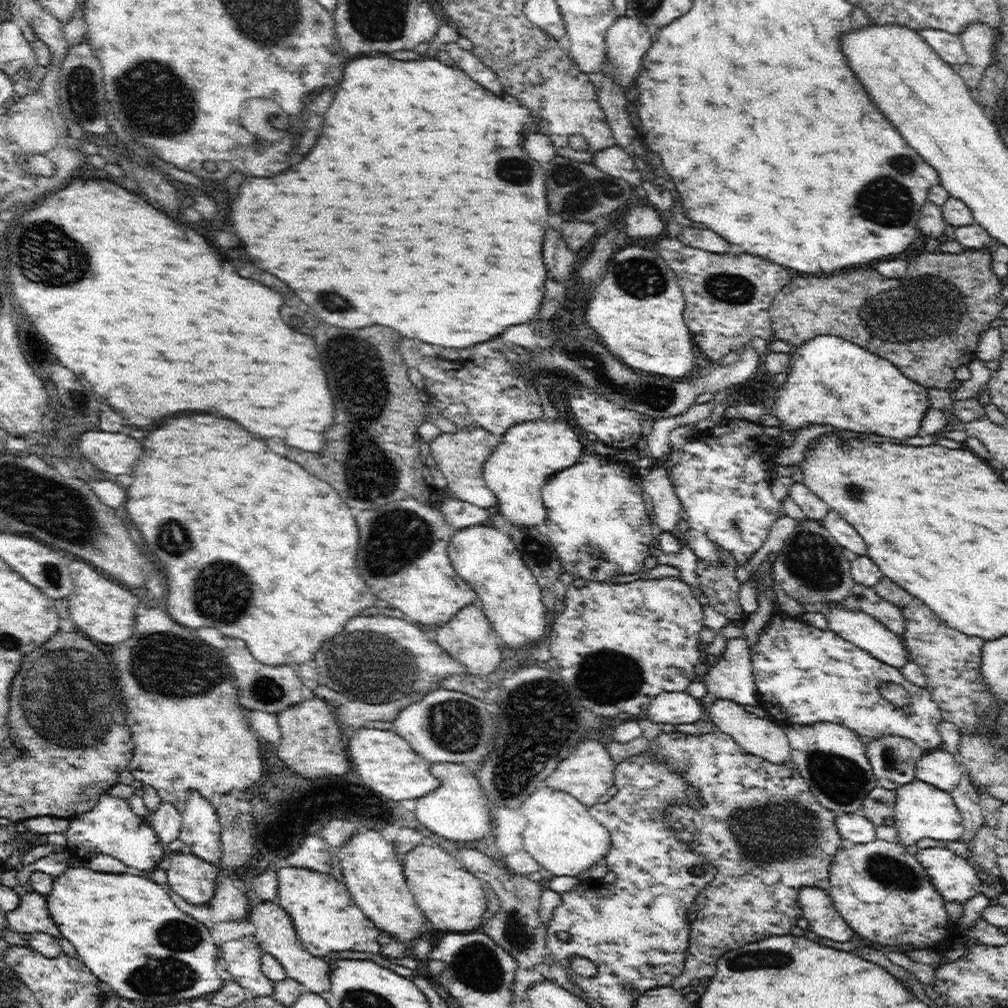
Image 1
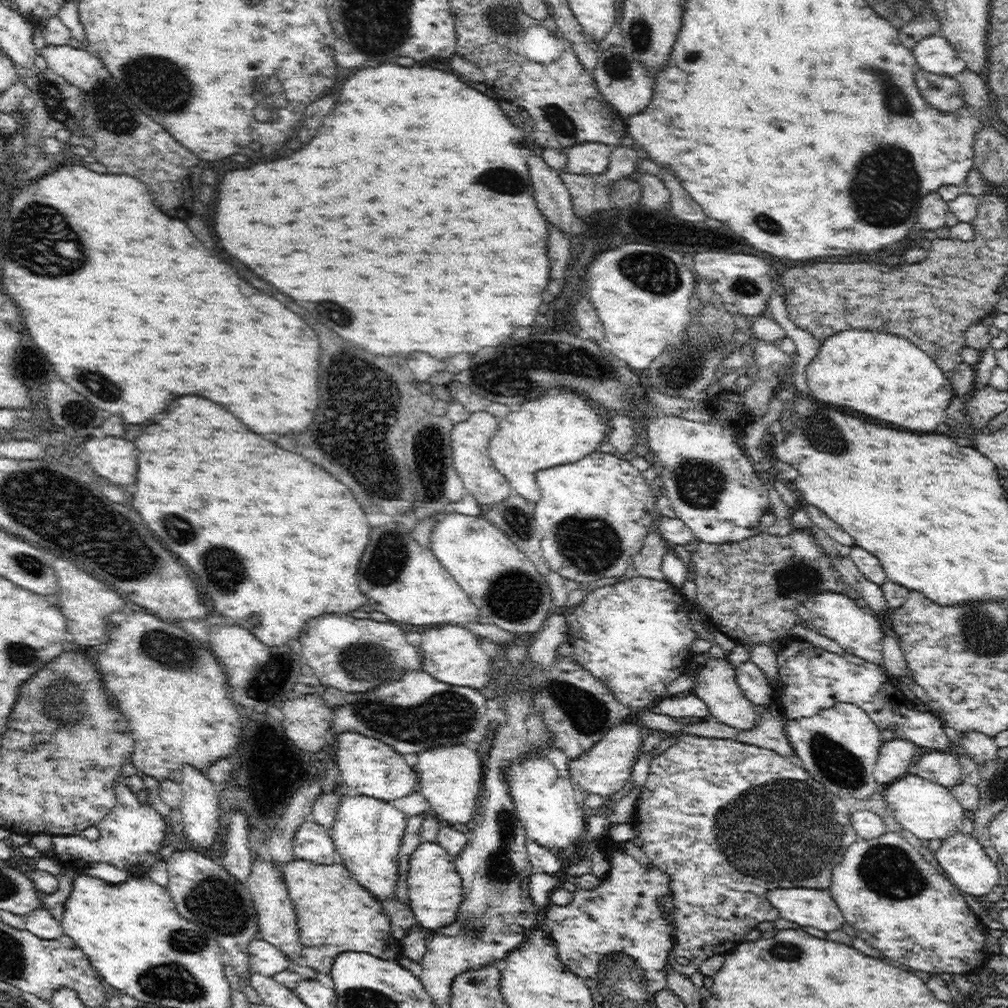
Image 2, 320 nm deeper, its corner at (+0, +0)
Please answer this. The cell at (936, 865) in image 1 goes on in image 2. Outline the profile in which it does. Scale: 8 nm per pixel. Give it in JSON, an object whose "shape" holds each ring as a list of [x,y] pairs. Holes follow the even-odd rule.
{"shape":[[[962,831],[953,832],[947,839],[944,839],[942,846],[930,857],[960,891],[975,897],[988,894],[994,886],[997,886],[1003,871],[1001,866],[992,861],[974,835],[964,834]]]}

